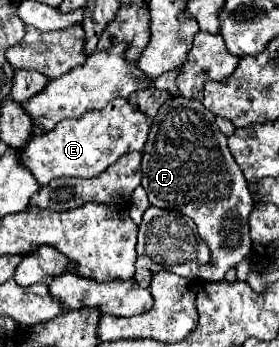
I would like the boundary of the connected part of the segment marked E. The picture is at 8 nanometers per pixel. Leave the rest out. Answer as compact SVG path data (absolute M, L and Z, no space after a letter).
M114 99L102 111L84 113L80 119L68 119L48 133L38 133L22 151L22 163L34 177L48 185L56 177L94 177L106 171L124 153L142 151L148 137L148 117L136 111L128 99Z

